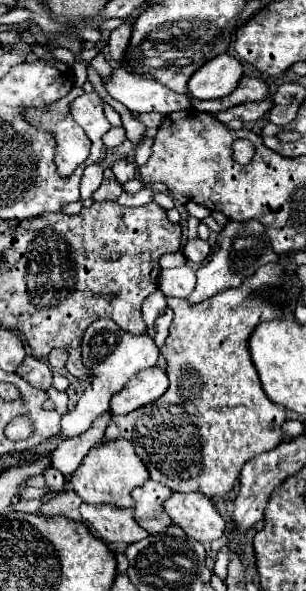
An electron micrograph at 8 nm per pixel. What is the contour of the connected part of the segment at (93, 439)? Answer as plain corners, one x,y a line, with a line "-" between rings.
106,411
98,419
94,419
92,427
86,433
82,433
82,437
62,441
62,445
58,445
54,451
52,467
64,475
72,475
78,469
78,465
82,463
82,459
90,453
90,449
94,449
96,443
104,439
104,431
106,431
110,419
112,419
112,413

